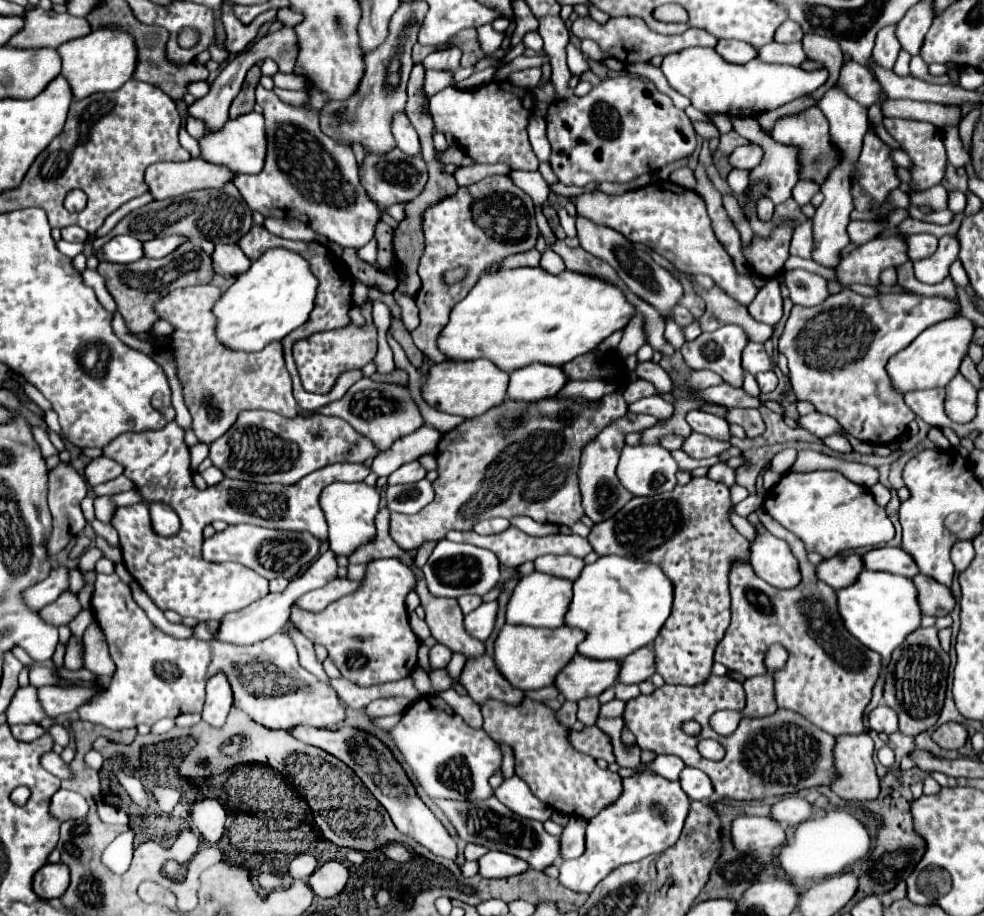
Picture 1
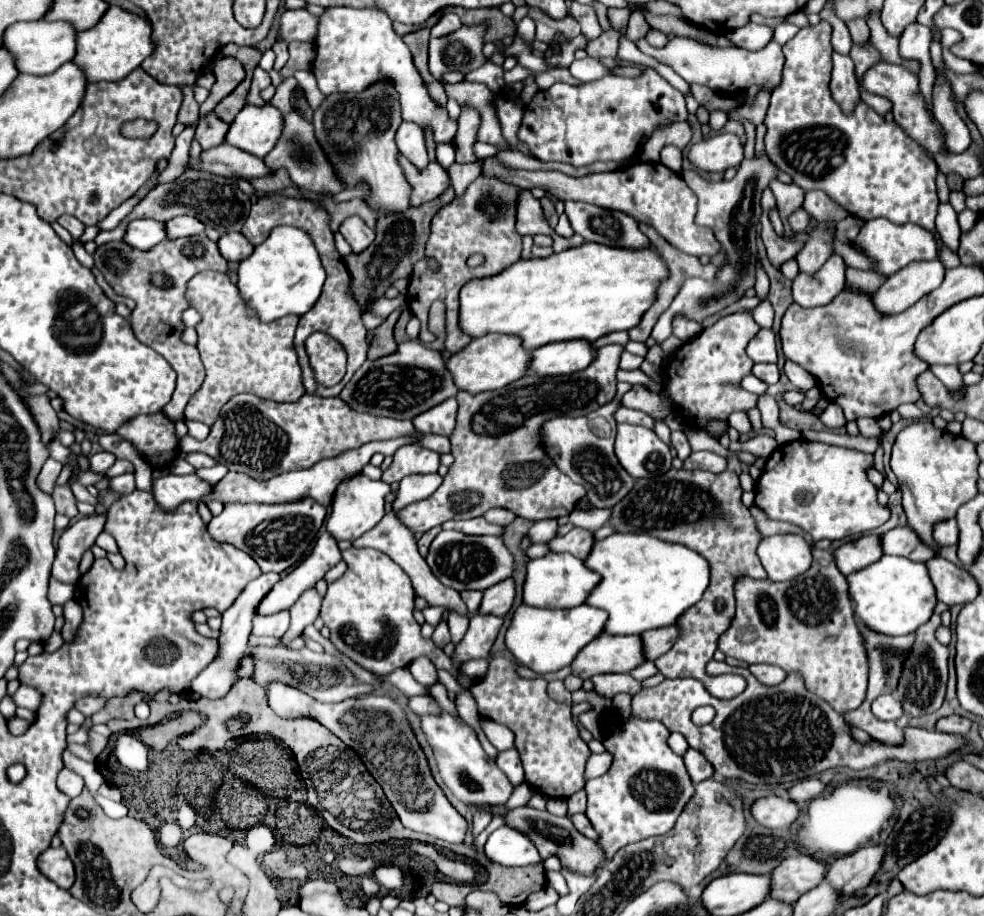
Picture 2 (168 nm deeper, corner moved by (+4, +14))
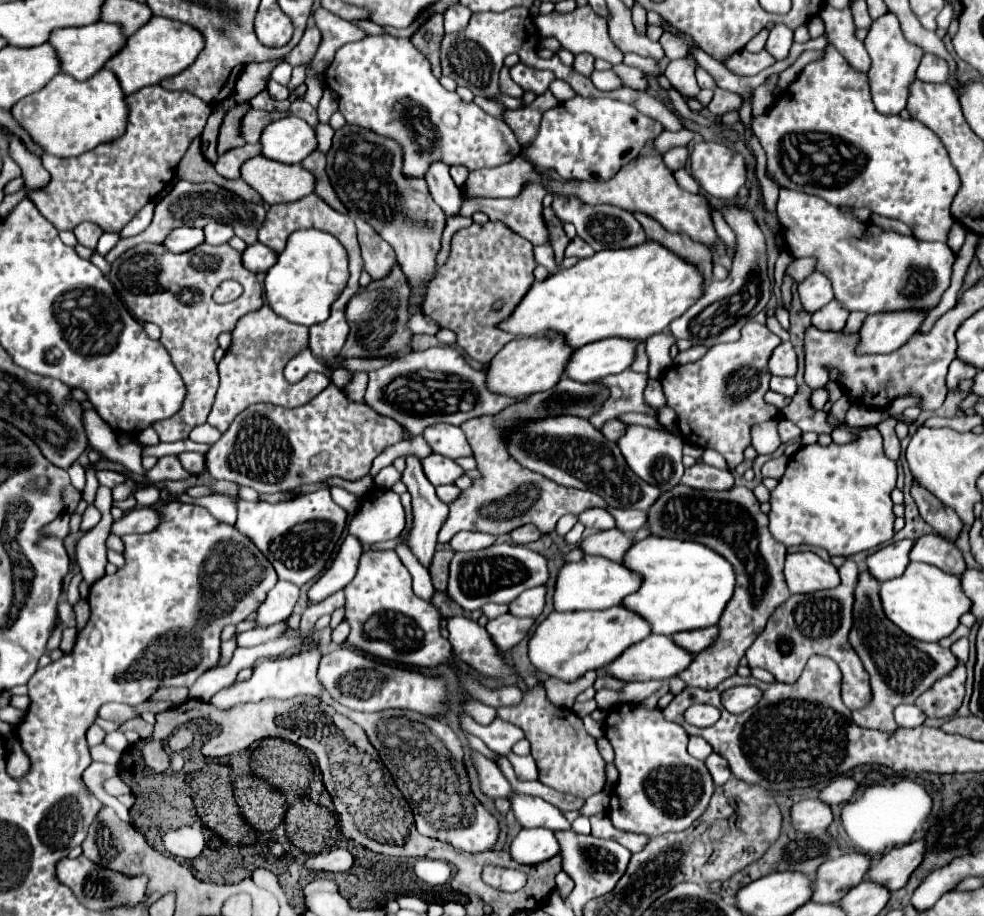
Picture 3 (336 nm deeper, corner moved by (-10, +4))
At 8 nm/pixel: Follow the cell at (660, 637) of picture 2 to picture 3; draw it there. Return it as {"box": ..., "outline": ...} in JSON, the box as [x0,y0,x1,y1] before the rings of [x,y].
{"box":[671,626,719,654],"outline":[[[709,626],[709,628],[701,628],[701,630],[677,632],[671,638],[675,640],[675,644],[679,644],[689,654],[699,654],[701,650],[705,650],[717,638],[717,634],[719,634],[717,626]]]}

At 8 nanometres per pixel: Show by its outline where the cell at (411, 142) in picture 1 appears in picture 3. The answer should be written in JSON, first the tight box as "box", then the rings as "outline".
{"box":[425,162,461,216],"outline":[[[431,162],[425,174],[425,182],[429,186],[433,200],[443,208],[443,212],[447,216],[455,216],[459,212],[461,200],[459,200],[459,188],[449,176],[449,166],[443,162]]]}

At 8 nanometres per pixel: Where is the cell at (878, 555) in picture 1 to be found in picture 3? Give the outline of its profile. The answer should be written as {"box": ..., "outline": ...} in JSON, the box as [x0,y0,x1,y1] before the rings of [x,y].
{"box":[909,534,965,576],"outline":[[[937,534],[917,538],[911,548],[909,558],[911,558],[911,562],[933,564],[947,574],[961,576],[965,572],[965,562],[963,562],[963,556],[957,550],[957,546]]]}

